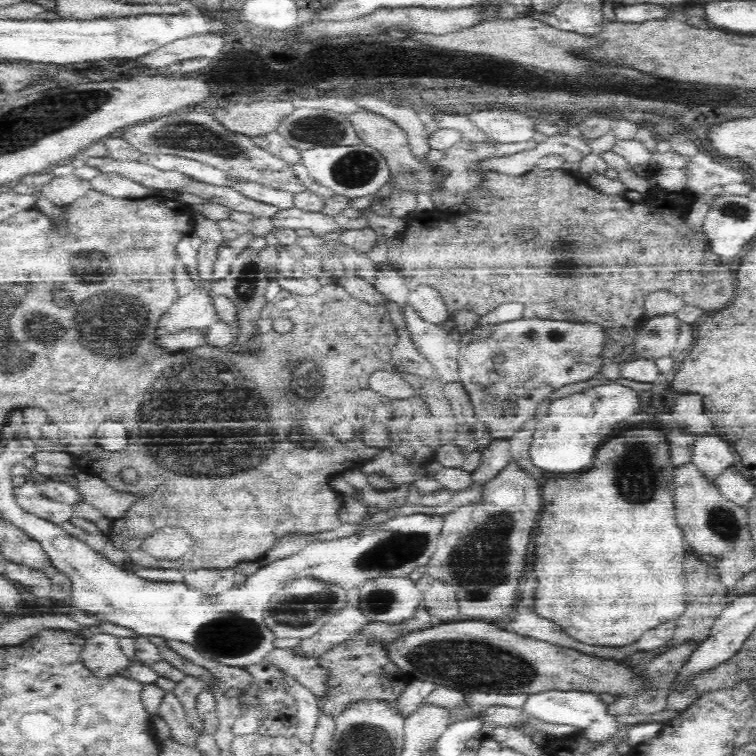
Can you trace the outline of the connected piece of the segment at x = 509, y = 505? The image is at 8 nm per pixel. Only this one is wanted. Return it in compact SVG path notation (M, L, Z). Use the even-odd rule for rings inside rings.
M514 462L506 466L484 488L482 503L455 508L443 517L437 550L428 562L427 573L455 589L456 620L516 620L516 604L520 604L520 588L524 588L524 576L528 576L528 556L536 548L532 532L536 532L540 514L540 494L537 481L526 476Z

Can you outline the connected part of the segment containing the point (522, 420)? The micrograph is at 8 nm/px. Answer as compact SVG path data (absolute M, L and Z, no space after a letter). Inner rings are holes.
M520 318L494 325L476 326L461 336L459 383L474 406L475 416L494 439L511 439L528 421L534 420L538 403L554 390L572 382L595 377L606 363L599 357L605 334L596 324L558 322L558 320Z

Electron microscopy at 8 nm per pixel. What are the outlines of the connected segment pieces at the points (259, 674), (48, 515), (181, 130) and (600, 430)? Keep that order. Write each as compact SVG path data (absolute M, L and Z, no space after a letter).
M264 659L255 665L244 665L241 670L250 675L250 682L242 688L242 692L235 696L239 705L238 716L246 716L248 712L257 710L259 714L259 725L256 733L264 736L289 736L294 735L297 725L296 714L298 712L298 701L291 694L289 678L278 666Z
M25 482L22 486L16 487L16 500L18 504L34 516L61 525L73 517L72 505L66 504L60 499L52 499L39 491L36 483Z
M174 111L156 120L136 123L122 129L122 139L138 150L141 154L180 156L190 161L218 168L227 176L238 181L252 182L272 190L281 190L288 194L300 194L308 191L326 200L334 196L334 192L318 184L310 176L304 165L290 167L276 157L254 145L248 136L228 133L205 111L182 112Z
M610 382L550 400L548 413L534 426L530 448L532 461L548 472L574 472L586 468L594 460L600 436L610 435L616 424L636 412L638 395L628 386Z

